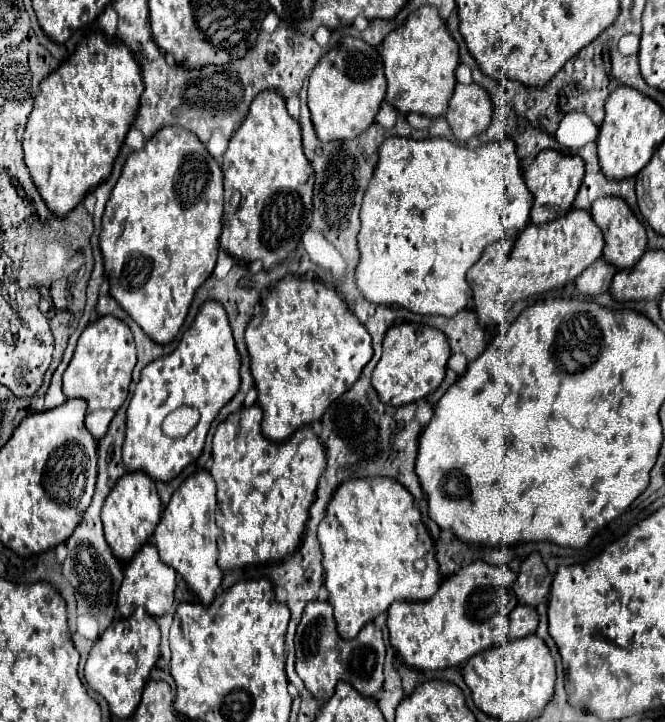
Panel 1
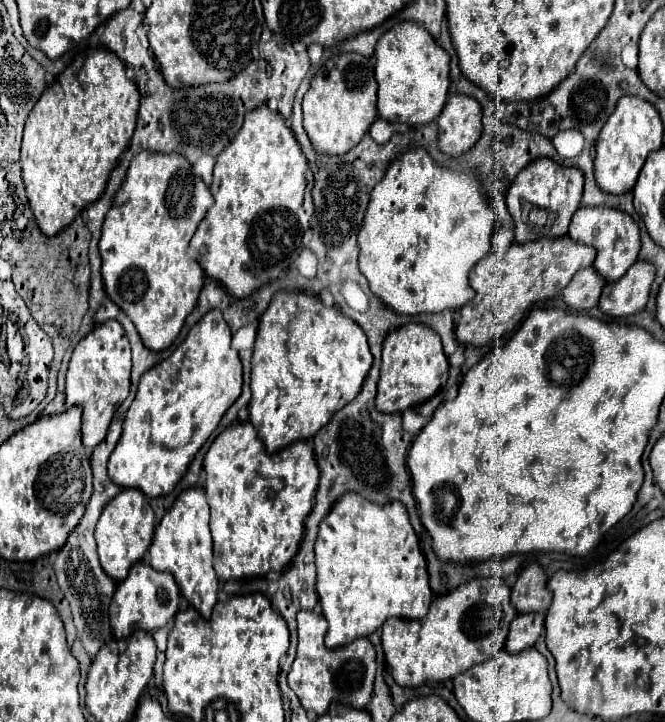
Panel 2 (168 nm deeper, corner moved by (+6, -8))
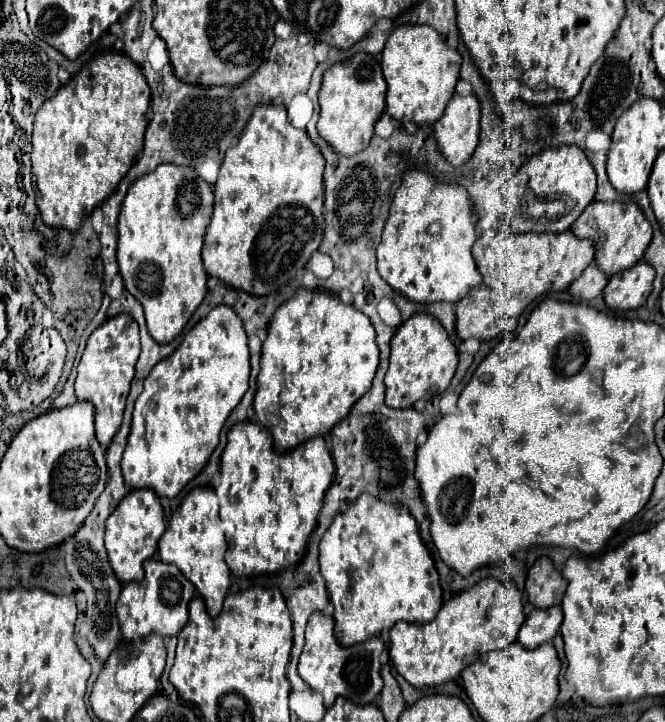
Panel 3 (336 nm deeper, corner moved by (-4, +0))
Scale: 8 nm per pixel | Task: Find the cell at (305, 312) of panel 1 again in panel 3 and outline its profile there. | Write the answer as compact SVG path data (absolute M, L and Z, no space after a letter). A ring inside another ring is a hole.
M298 289L292 299L276 309L268 325L268 337L260 357L258 391L254 397L256 417L260 425L270 431L278 451L294 449L310 437L326 435L338 421L342 421L350 407L370 389L376 369L378 345L370 319L352 305L342 303L338 295L316 289Z

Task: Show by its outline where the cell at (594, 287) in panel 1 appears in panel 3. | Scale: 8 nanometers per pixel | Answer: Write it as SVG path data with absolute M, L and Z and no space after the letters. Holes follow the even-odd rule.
M592 263L584 269L584 273L570 285L570 293L578 299L590 301L596 297L602 297L604 287L608 285L608 277L604 273L600 273L598 265Z

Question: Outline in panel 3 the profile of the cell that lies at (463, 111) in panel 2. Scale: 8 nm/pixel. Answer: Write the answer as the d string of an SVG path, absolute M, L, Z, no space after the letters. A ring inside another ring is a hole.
M454 95L444 115L434 123L438 149L454 167L466 163L480 141L480 101L470 95Z

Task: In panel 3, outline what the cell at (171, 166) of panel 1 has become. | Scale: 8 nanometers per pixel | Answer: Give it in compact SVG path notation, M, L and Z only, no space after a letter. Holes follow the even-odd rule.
M160 165L152 173L136 179L122 203L118 217L118 265L126 291L136 297L146 315L148 331L156 343L170 343L188 323L192 313L204 301L208 275L202 267L202 239L212 217L214 191L212 185L200 179L196 169L188 165Z

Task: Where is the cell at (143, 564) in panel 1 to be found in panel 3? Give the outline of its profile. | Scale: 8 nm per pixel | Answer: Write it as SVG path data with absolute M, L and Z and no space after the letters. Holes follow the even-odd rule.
M148 559L144 563L144 571L146 575L142 581L122 587L116 603L116 615L124 639L132 641L134 637L144 637L150 631L166 637L178 635L188 621L188 603L194 595L194 585L180 573L180 569L176 569L176 565L168 565L160 559Z

